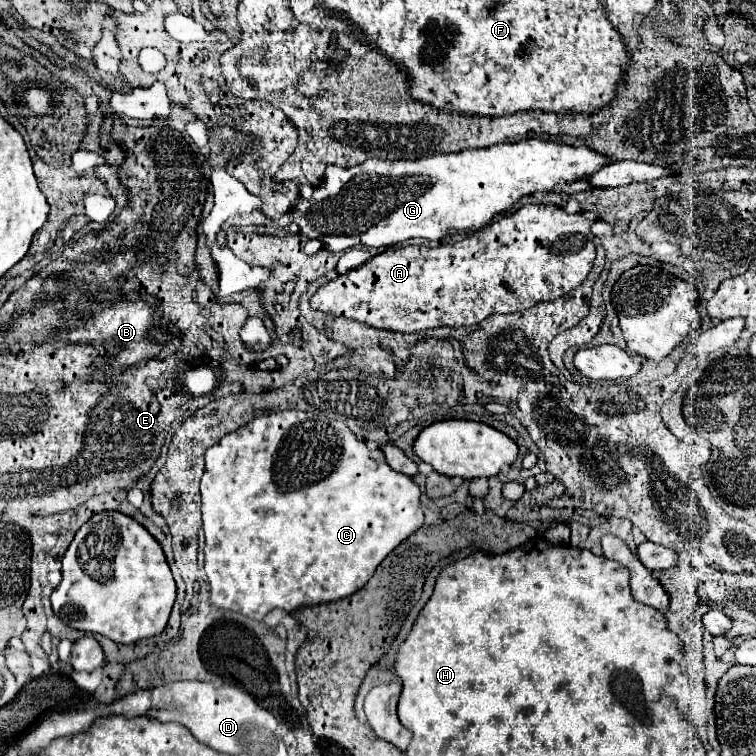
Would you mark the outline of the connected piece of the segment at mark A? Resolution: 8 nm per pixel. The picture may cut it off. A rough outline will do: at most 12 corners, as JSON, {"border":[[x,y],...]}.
{"border":[[525,204],[403,246],[311,306],[403,334],[575,290],[591,220]]}

